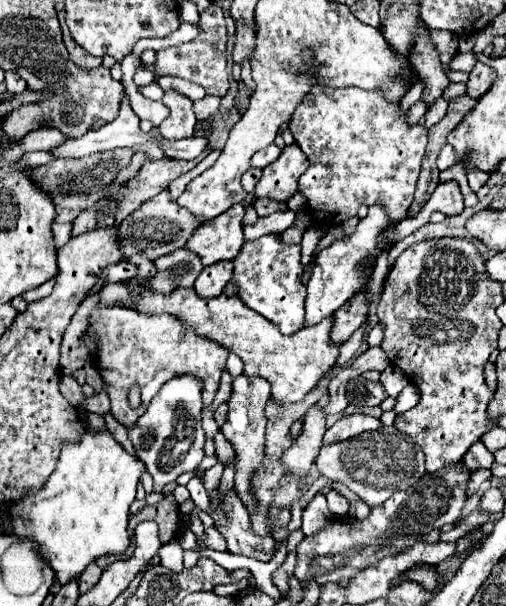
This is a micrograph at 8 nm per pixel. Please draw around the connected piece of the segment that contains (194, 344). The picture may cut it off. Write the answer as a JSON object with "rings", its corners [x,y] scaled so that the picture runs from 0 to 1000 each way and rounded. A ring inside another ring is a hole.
{"rings":[[[192,505],[176,525],[172,548],[176,545],[196,554],[192,611],[215,634],[219,680],[243,703],[263,703],[314,640],[350,617],[381,617],[397,624],[405,634],[401,667],[413,670],[421,663],[453,581],[425,568],[425,561],[393,554],[377,535],[362,535],[362,528],[350,528],[338,518],[287,518],[259,508]],[[267,637],[279,644],[275,673],[251,667],[251,647]]]}

